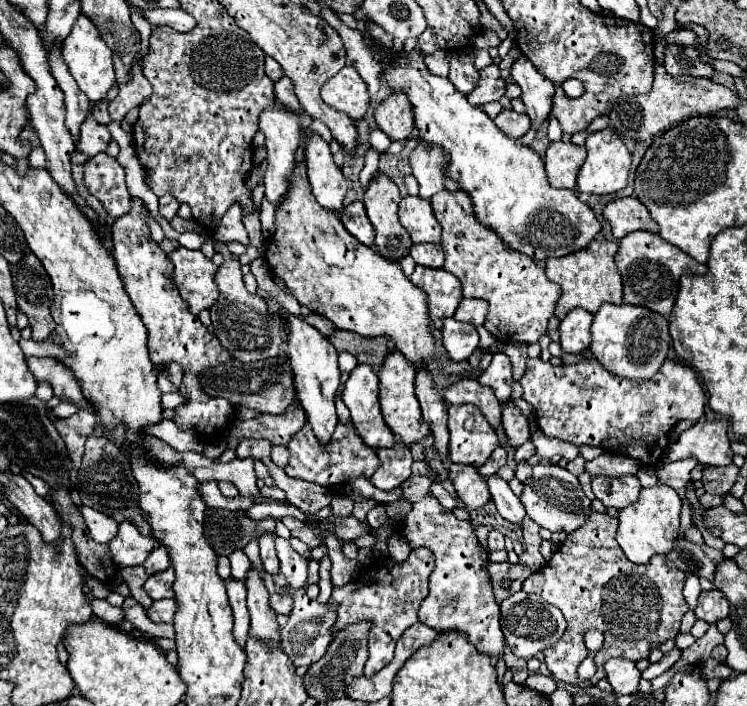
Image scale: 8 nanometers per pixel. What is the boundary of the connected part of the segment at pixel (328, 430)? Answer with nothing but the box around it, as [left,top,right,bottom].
[279,308,339,444]

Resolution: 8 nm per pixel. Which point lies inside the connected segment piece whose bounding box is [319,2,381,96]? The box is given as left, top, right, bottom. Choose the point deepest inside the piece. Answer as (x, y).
(358, 55)

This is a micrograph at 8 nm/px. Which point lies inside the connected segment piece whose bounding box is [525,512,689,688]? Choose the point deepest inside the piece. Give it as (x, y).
(638, 607)

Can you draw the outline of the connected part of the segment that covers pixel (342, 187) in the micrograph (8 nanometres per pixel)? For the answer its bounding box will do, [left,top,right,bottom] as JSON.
[303,134,347,210]

